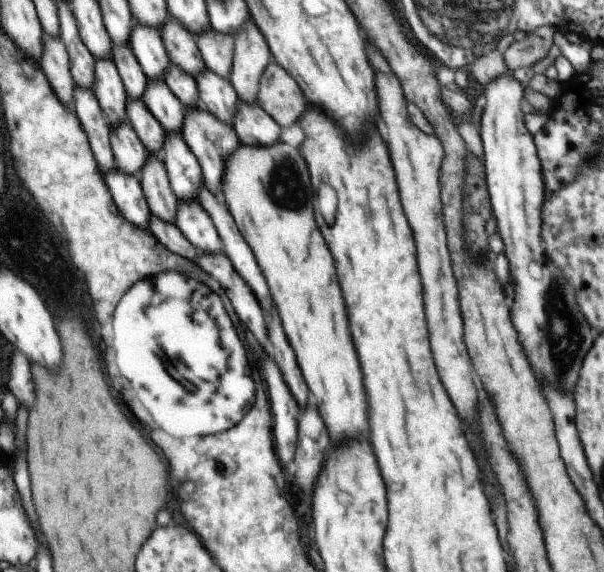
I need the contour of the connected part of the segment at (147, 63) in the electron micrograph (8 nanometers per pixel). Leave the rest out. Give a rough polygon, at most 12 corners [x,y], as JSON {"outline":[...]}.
{"outline":[[134,23],[127,44],[147,80],[169,60],[159,29]]}

